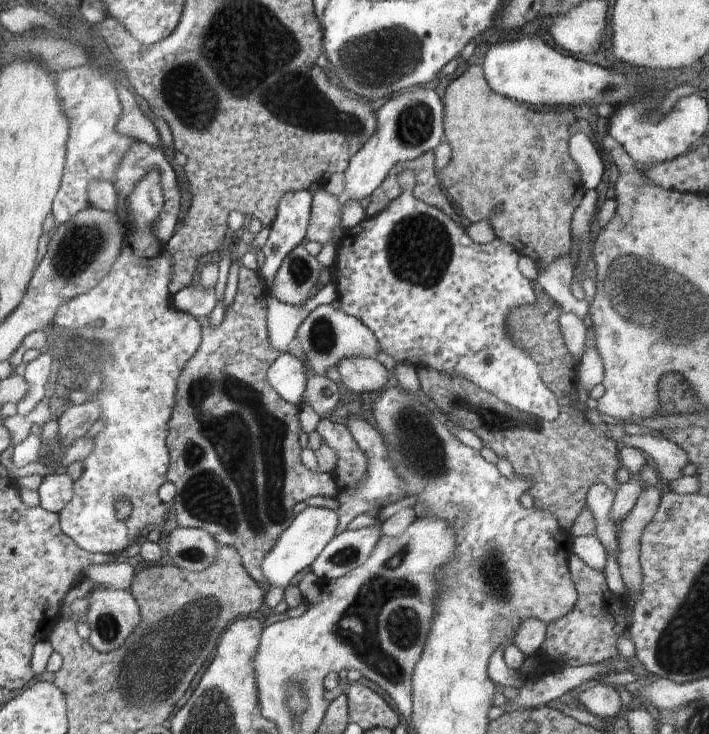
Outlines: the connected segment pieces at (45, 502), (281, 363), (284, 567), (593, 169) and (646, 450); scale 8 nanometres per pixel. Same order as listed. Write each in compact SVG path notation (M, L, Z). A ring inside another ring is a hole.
M67 472L50 474L38 488L40 506L48 512L58 514L74 496L74 481Z
M291 351L282 353L267 372L270 386L282 397L282 400L294 406L303 403L306 388L306 372L301 360Z
M308 505L308 508L296 515L290 526L282 532L282 536L278 538L274 548L262 558L261 568L262 574L268 580L267 588L271 589L276 586L286 588L290 586L292 578L298 572L310 566L318 558L320 552L324 550L326 544L338 536L336 532L338 530L338 523L339 516L337 511L331 508Z
M583 133L570 135L568 150L578 166L583 189L596 189L602 182L603 163L590 138Z
M627 435L622 438L621 446L638 449L649 462L662 474L666 484L681 478L682 469L689 464L686 452L672 440L662 436Z

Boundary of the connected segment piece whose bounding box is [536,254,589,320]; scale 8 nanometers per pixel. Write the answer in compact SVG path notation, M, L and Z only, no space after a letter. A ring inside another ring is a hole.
M571 254L552 260L546 268L540 268L536 284L540 291L548 294L558 306L561 312L572 312L578 318L584 320L588 316L589 305L585 300L576 300L569 291L569 281L573 276L573 257Z

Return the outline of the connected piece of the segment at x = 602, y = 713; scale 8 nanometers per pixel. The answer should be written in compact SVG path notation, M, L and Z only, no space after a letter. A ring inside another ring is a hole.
M594 684L580 694L578 701L582 702L582 709L593 716L615 718L624 712L618 691L609 685Z

